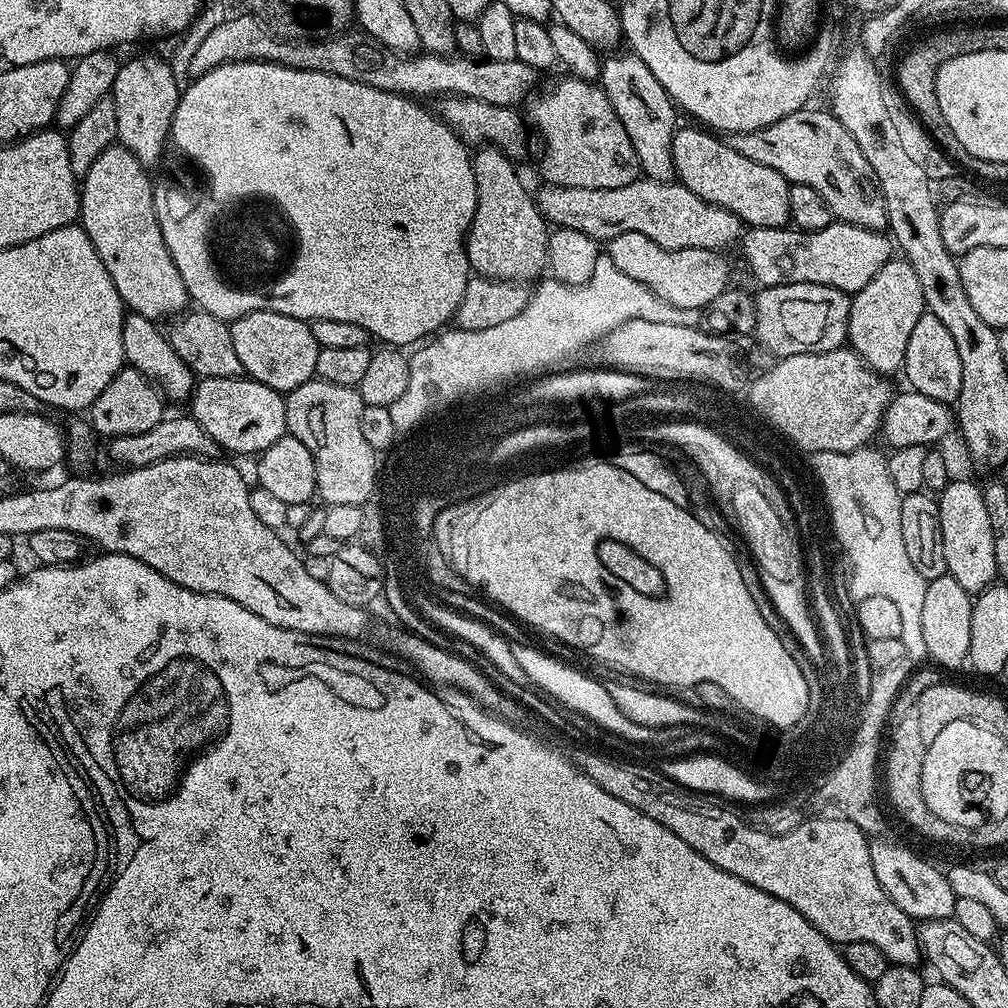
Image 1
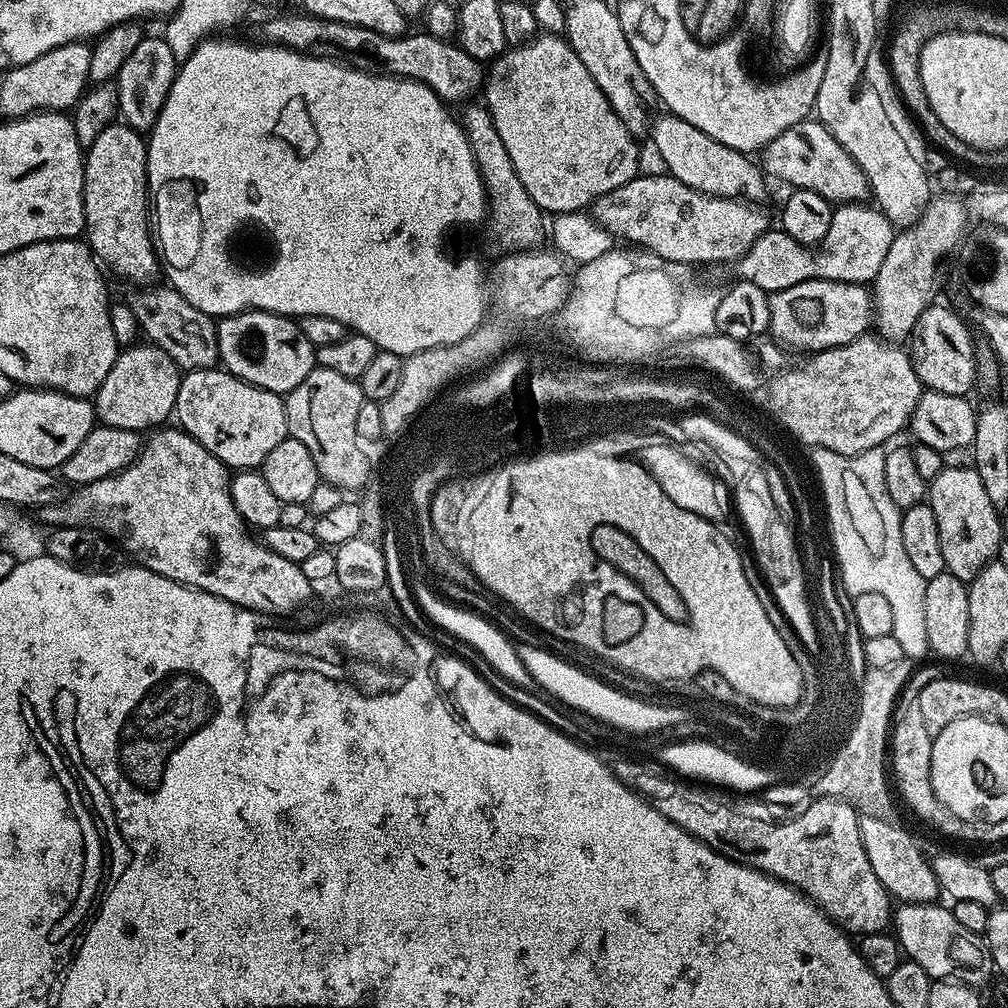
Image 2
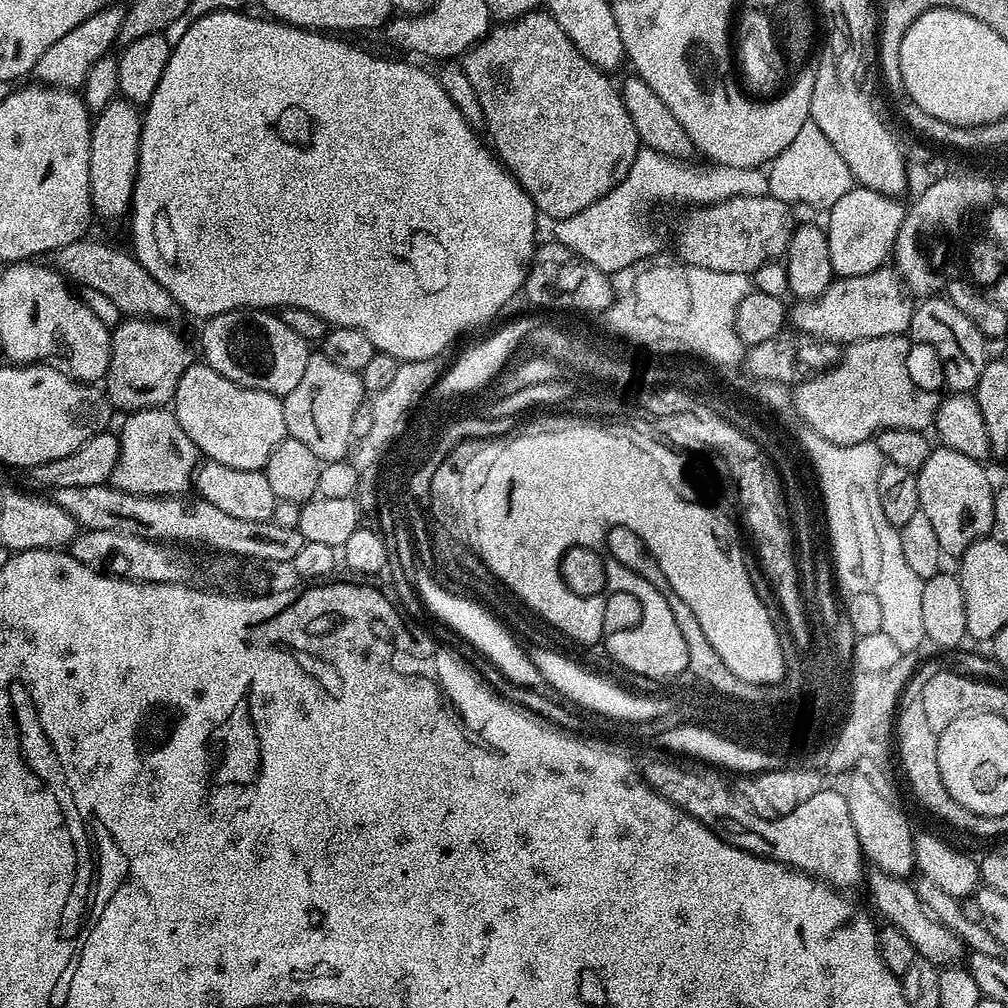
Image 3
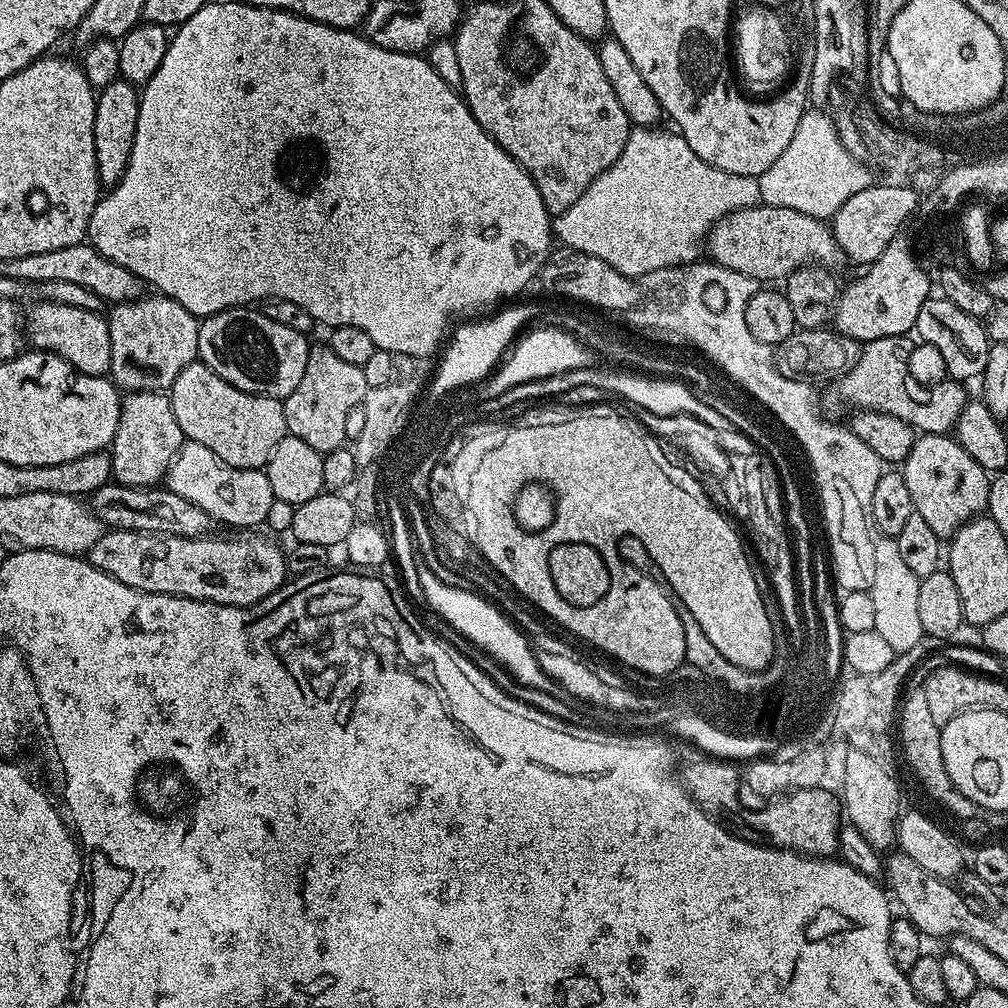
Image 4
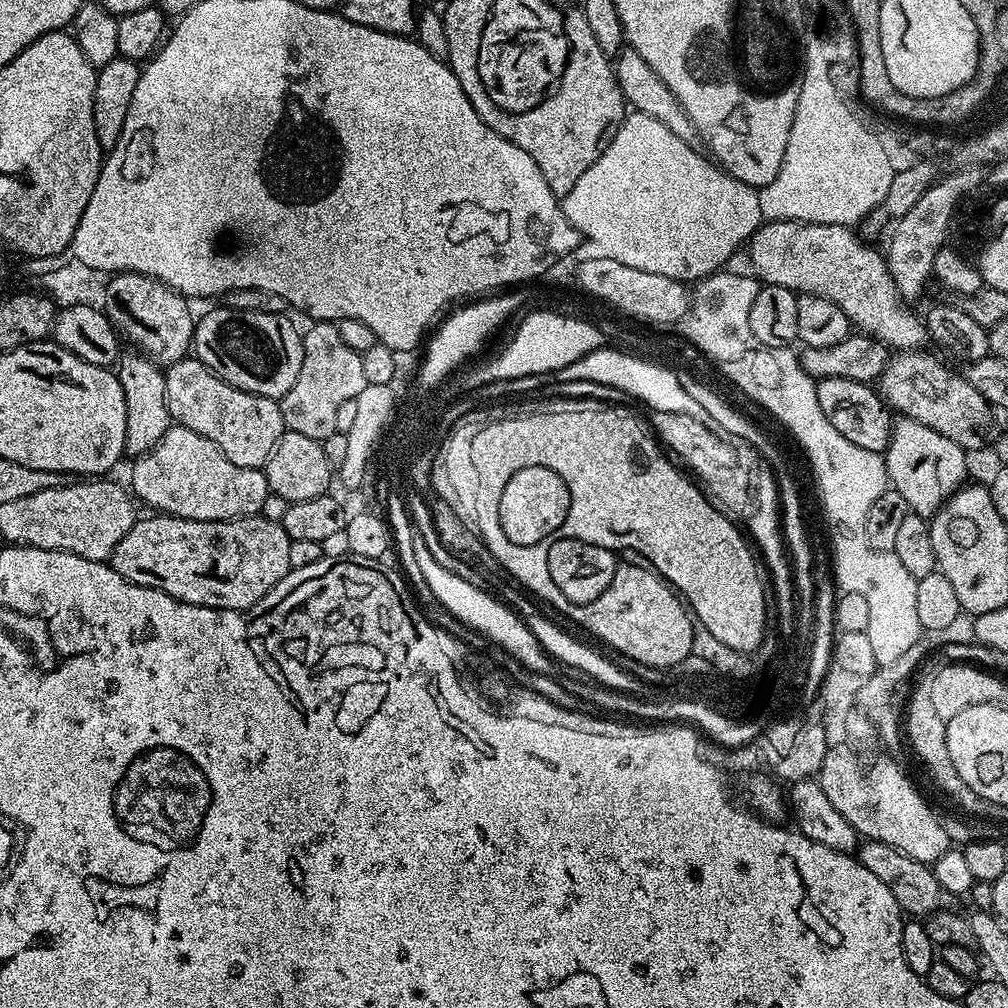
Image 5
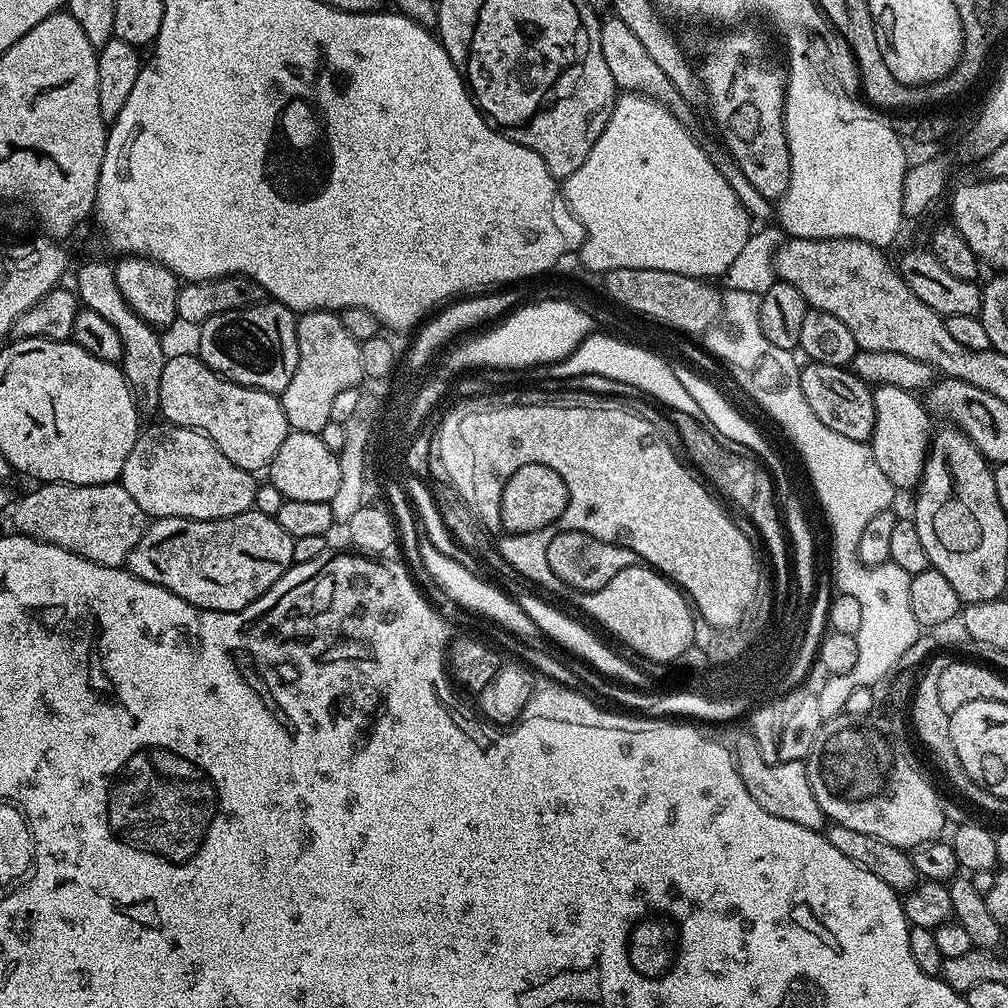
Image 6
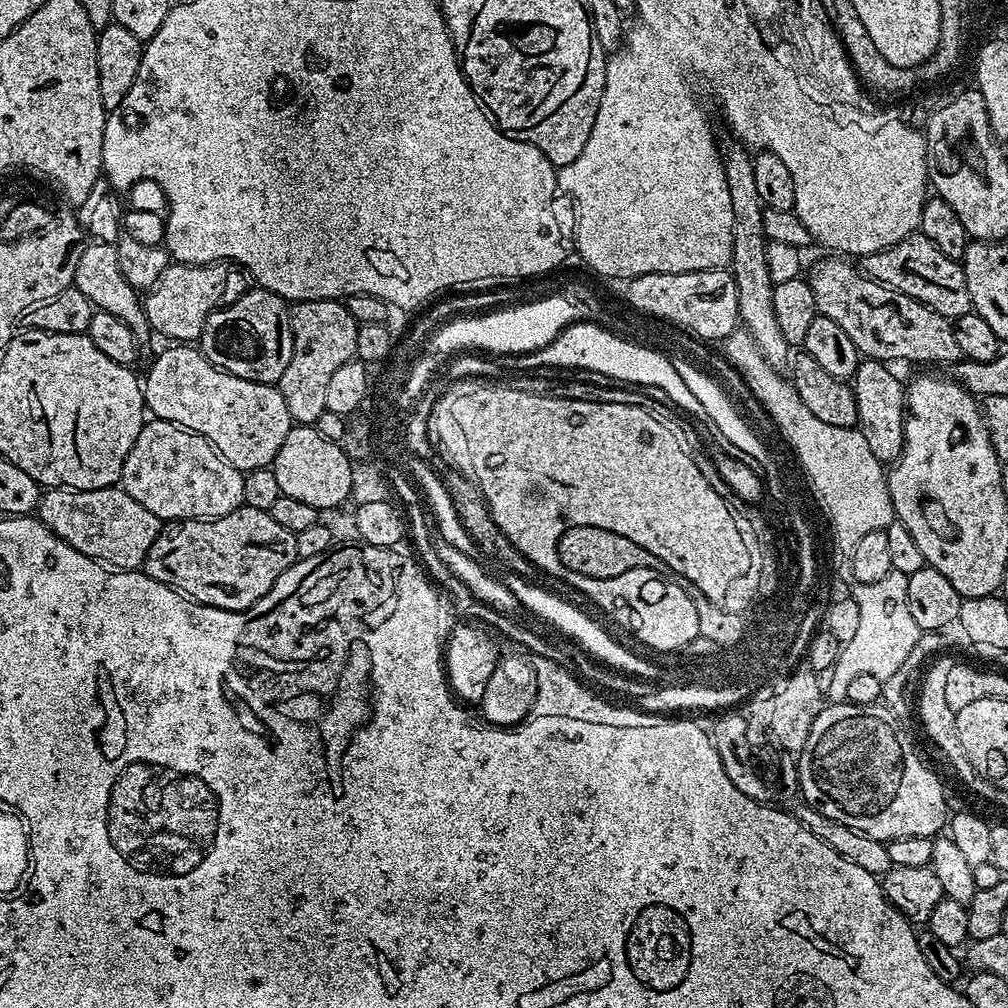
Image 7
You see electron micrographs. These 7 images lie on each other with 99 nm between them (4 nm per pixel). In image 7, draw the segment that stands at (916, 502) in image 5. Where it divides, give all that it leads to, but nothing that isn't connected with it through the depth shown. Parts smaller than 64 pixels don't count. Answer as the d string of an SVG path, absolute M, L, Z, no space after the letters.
M861 359L856 367L855 376L851 377L850 383L852 393L858 402L858 427L860 433L870 442L870 451L874 453L874 458L882 462L894 462L899 458L901 450L904 448L904 414L906 411L906 388L900 380L891 372L889 365L883 360Z

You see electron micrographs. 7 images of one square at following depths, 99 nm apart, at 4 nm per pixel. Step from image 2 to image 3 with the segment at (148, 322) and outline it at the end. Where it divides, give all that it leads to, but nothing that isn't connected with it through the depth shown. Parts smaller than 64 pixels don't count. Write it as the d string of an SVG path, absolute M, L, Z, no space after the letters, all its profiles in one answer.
M85 238L60 248L54 256L55 267L79 287L101 291L120 312L130 318L147 318L169 321L173 319L176 303L172 295L141 266L127 251L115 250L104 242Z

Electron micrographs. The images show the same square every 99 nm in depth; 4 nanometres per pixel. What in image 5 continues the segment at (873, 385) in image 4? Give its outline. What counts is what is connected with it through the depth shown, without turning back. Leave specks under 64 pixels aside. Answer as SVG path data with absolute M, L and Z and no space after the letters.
M928 350L897 351L882 370L878 391L893 413L922 422L922 426L930 426L930 430L938 430L942 438L958 442L960 448L980 448L988 440L994 415L992 405L970 386L964 375L935 360Z

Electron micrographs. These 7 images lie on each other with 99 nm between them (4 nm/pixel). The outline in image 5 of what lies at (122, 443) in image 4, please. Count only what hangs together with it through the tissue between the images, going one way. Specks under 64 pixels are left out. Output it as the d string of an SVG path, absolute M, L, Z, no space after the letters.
M124 350L118 357L118 375L122 386L122 394L126 398L126 442L124 443L124 451L129 457L135 458L149 452L151 448L156 448L160 439L166 434L166 430L173 427L174 421L166 402L164 372L161 365L154 363L147 356L143 356L141 352Z

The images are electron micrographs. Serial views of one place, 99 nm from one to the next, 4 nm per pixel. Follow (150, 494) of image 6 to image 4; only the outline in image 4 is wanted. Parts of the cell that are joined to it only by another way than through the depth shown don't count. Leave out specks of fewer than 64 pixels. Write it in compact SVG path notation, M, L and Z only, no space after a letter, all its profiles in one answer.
M188 440L178 450L166 477L166 487L206 510L215 521L230 524L234 530L252 530L257 527L255 524L263 525L274 499L270 478L263 470L230 466L222 462L214 450L206 450L206 446L193 440Z

